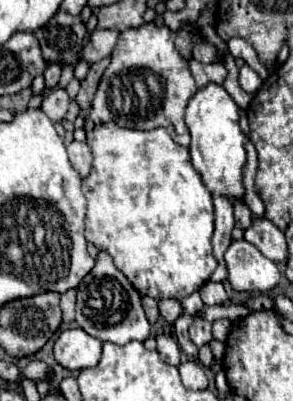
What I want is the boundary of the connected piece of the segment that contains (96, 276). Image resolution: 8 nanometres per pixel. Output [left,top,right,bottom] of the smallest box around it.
[77,251,151,345]

